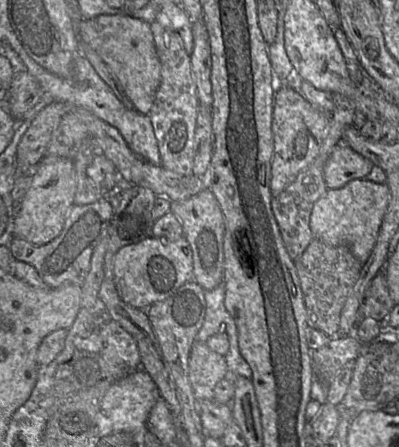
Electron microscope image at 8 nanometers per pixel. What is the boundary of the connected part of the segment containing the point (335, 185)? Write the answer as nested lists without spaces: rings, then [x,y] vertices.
[[[340,139],[325,163],[324,180],[328,189],[339,189],[351,180],[366,178],[373,166]]]

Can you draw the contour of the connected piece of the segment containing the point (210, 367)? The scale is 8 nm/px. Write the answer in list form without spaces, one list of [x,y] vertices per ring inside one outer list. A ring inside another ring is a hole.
[[[193,342],[188,360],[188,377],[198,403],[214,399],[214,387],[224,379],[227,370],[223,355],[211,350],[205,342]]]

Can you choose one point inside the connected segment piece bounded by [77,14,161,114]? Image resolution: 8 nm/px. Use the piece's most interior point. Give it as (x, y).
(125, 43)

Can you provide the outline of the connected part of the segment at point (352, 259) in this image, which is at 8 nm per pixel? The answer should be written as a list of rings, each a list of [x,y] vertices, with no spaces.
[[[313,238],[305,251],[294,260],[300,287],[303,293],[306,321],[309,327],[322,331],[328,337],[340,334],[340,315],[346,299],[359,278],[363,264],[347,246],[329,246]]]

